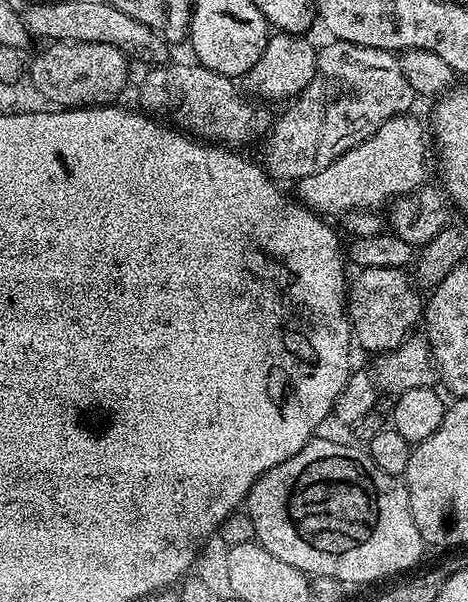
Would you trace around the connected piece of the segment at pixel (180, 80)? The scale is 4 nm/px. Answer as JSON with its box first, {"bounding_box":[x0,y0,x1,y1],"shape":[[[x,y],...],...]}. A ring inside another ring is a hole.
{"bounding_box":[140,61,257,144],"shape":[[[192,61],[189,62],[177,62],[174,66],[154,65],[150,69],[153,71],[141,82],[140,109],[145,112],[169,110],[180,94],[193,94],[193,126],[198,130],[194,130],[198,135],[209,140],[220,140],[225,144],[247,141],[253,134],[253,125],[257,122],[257,110],[248,102],[250,99],[244,93],[241,95],[237,91],[238,83],[226,74],[220,74],[206,66],[194,64]],[[216,110],[217,123],[213,123],[213,113]]]}

